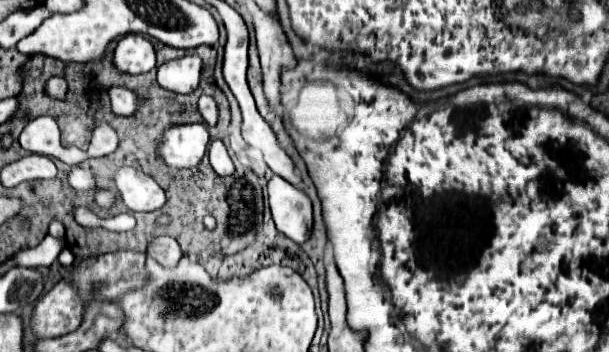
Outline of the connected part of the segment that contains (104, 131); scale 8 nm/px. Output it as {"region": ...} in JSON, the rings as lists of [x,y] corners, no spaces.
{"region":[[[96,123],[94,125],[94,131],[92,131],[92,141],[90,141],[90,147],[88,147],[88,155],[90,157],[102,157],[102,155],[108,155],[116,149],[118,145],[118,139],[116,139],[116,131],[106,125],[106,123]]]}

